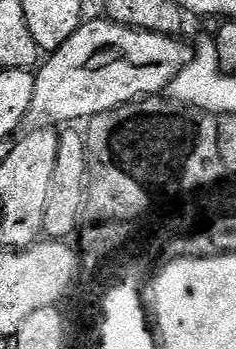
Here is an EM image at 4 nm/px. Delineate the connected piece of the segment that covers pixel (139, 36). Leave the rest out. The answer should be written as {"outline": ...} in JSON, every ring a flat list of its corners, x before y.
{"outline":[[100,16,96,22,91,22,91,20,84,21,83,25,77,28,77,32,73,32,73,36,69,36,69,40,65,40,65,44,61,44,61,48,54,51,48,57,51,59,48,62,46,59,38,67,37,73,35,74,35,87,33,88,33,104,27,113,26,125,31,128,51,128,56,125,54,122,79,124,75,122,81,121,80,123,82,123,84,120,96,118,101,112,109,112,113,108,123,106,126,102,133,102,142,99,144,96,155,96,160,92,166,91,170,87,171,81,179,75,181,68,186,64,189,57,188,47,186,50,179,41,180,39,178,37,170,34,158,34,157,32,149,32,148,30,137,30,134,26,122,26,120,22,112,22,103,16]]}

